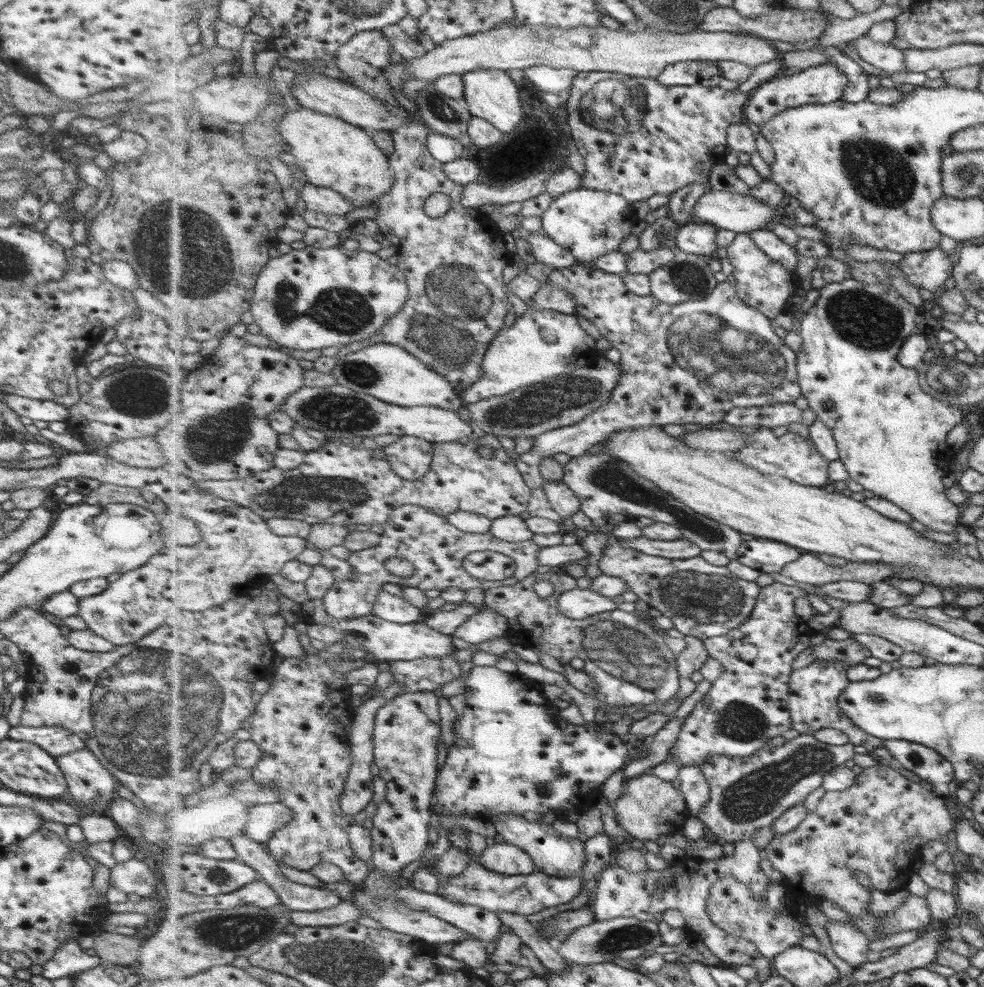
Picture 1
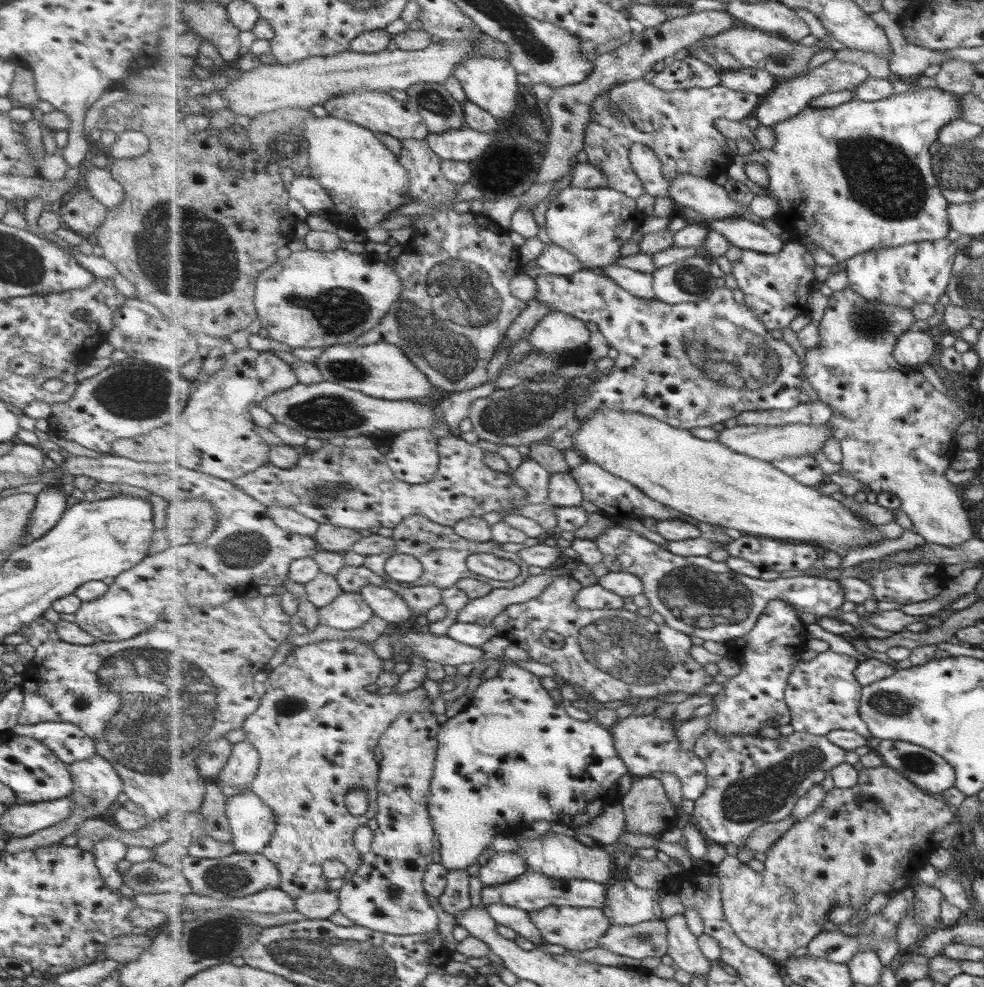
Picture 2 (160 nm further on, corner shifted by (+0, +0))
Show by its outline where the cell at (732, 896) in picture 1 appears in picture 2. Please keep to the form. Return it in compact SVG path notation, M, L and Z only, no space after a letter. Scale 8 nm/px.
M865 767L860 770L860 782L854 788L834 787L811 816L796 822L764 852L761 872L752 870L737 856L725 855L714 868L722 883L725 916L747 946L781 964L795 950L809 946L823 930L823 924L827 924L834 909L846 905L864 906L877 893L894 895L903 892L916 878L917 872L929 863L930 856L941 842L953 841L959 830L962 830L961 824L947 801L923 792L892 767Z

